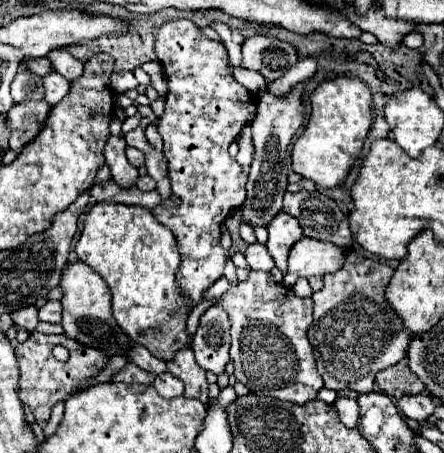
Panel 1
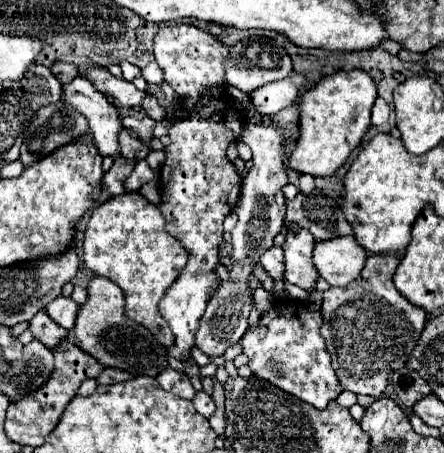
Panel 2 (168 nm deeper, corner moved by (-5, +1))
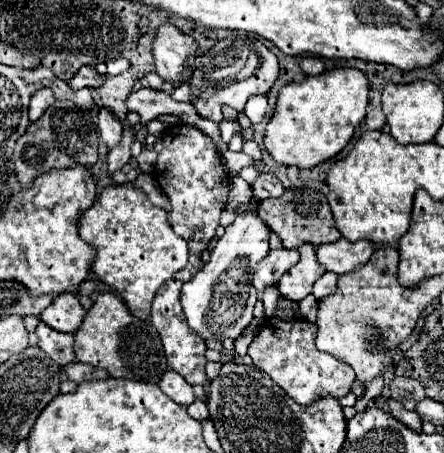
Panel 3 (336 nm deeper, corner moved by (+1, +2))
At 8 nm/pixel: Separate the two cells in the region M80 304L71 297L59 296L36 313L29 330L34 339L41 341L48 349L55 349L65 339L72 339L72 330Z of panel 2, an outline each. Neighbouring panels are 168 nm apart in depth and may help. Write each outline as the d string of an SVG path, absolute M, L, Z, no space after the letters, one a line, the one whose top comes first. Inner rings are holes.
M59 296L56 300L46 305L45 310L52 321L64 327L66 330L73 330L80 304L73 301L71 297Z
M45 309L36 313L29 323L29 330L34 335L34 339L44 343L48 349L57 348L62 340L72 339L72 331L66 330L52 321Z

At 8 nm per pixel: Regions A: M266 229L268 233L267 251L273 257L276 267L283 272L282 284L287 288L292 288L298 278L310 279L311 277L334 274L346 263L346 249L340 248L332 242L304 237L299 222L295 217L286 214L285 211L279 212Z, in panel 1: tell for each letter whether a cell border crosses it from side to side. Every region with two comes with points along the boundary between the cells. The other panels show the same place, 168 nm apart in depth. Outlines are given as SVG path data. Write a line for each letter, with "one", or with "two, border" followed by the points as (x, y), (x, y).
A: two, border (304, 237), (301, 237), (290, 248), (287, 258), (287, 269), (284, 274)

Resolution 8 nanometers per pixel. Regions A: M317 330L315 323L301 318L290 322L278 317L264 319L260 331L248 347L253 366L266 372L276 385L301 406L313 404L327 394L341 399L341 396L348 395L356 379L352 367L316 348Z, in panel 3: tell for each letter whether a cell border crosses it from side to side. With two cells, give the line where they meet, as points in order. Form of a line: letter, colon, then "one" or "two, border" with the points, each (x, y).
A: one

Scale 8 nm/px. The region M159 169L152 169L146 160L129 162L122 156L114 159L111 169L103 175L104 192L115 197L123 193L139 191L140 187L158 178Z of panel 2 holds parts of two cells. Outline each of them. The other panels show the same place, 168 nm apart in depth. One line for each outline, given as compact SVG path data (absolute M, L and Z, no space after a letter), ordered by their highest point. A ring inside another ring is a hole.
M122 156L114 159L111 169L103 175L102 184L104 192L109 196L115 197L127 193L124 183L128 179L132 170L134 170L135 162L124 160Z
M146 160L135 162L134 170L130 173L124 183L127 192L139 191L140 187L151 183L153 179L158 178L159 169L152 169Z

